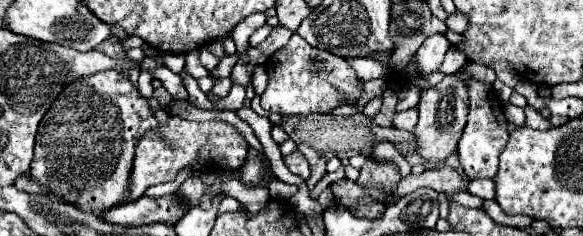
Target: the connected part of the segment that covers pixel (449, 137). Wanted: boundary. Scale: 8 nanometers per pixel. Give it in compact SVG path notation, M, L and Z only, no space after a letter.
M467 62L461 70L457 70L455 74L447 74L437 86L433 86L421 94L419 122L413 130L413 134L417 136L417 148L421 150L419 154L429 162L443 162L457 148L457 142L463 134L463 128L467 124L467 114L469 114L469 96L467 96L467 88L465 88L465 78L469 80L469 76L473 76L475 80L485 80L489 84L493 84L497 80L495 72L489 66L477 64L477 62Z

